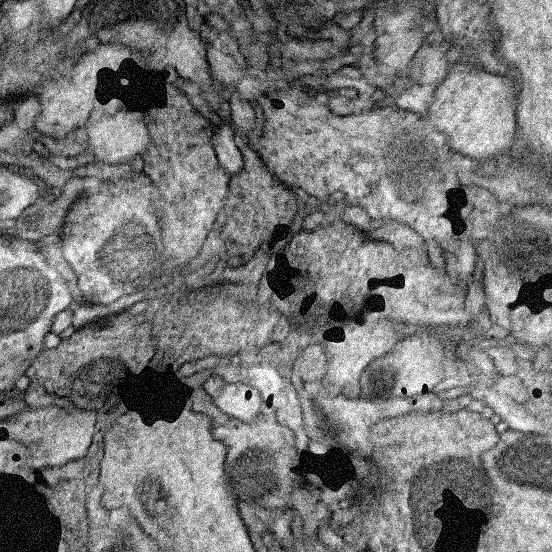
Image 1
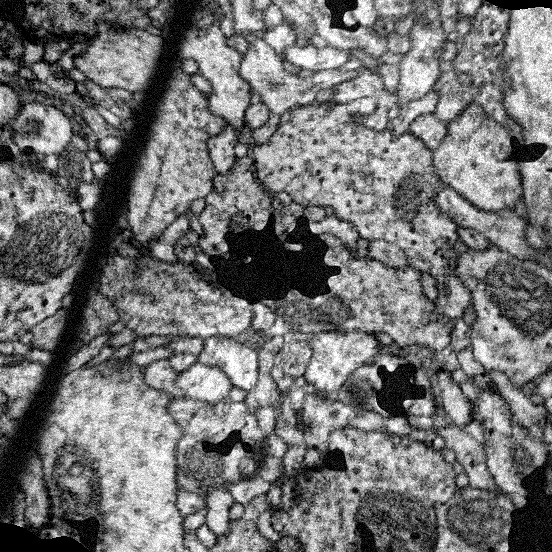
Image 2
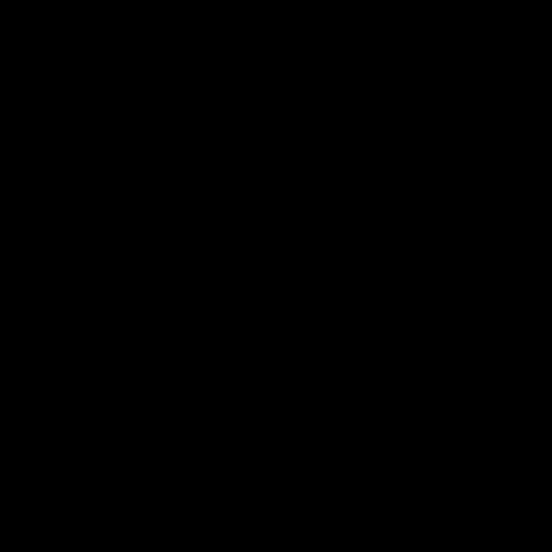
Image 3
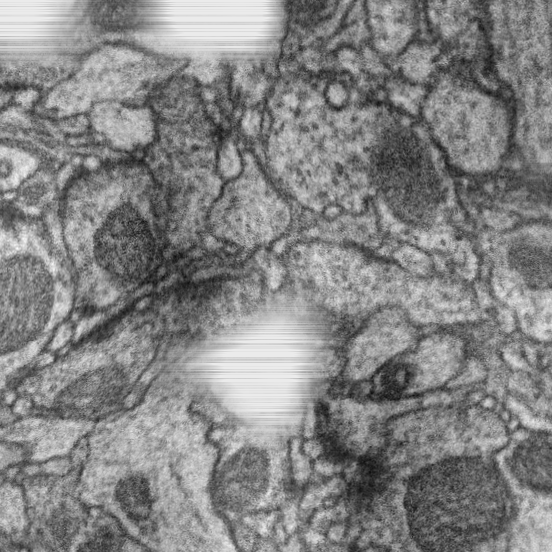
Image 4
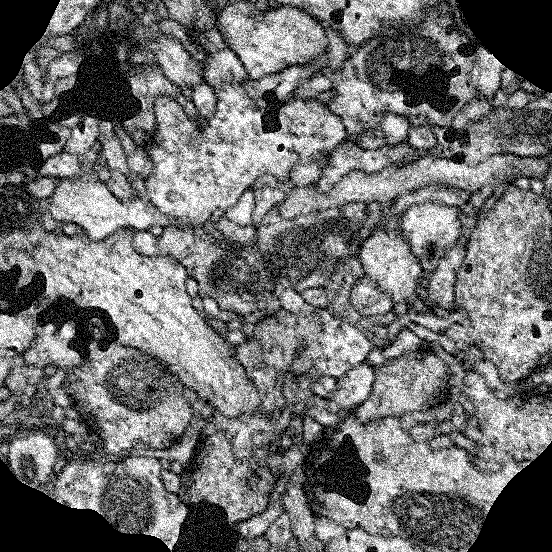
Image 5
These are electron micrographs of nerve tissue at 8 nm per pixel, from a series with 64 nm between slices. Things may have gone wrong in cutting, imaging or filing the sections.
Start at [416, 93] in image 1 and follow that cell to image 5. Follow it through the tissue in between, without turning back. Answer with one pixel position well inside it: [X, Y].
[221, 68]

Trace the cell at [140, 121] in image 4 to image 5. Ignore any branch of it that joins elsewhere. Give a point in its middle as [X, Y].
[59, 342]

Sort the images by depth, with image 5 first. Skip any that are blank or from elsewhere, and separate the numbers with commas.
5, 2, 1, 4

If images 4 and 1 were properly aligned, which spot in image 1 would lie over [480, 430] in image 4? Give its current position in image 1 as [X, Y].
[471, 431]

